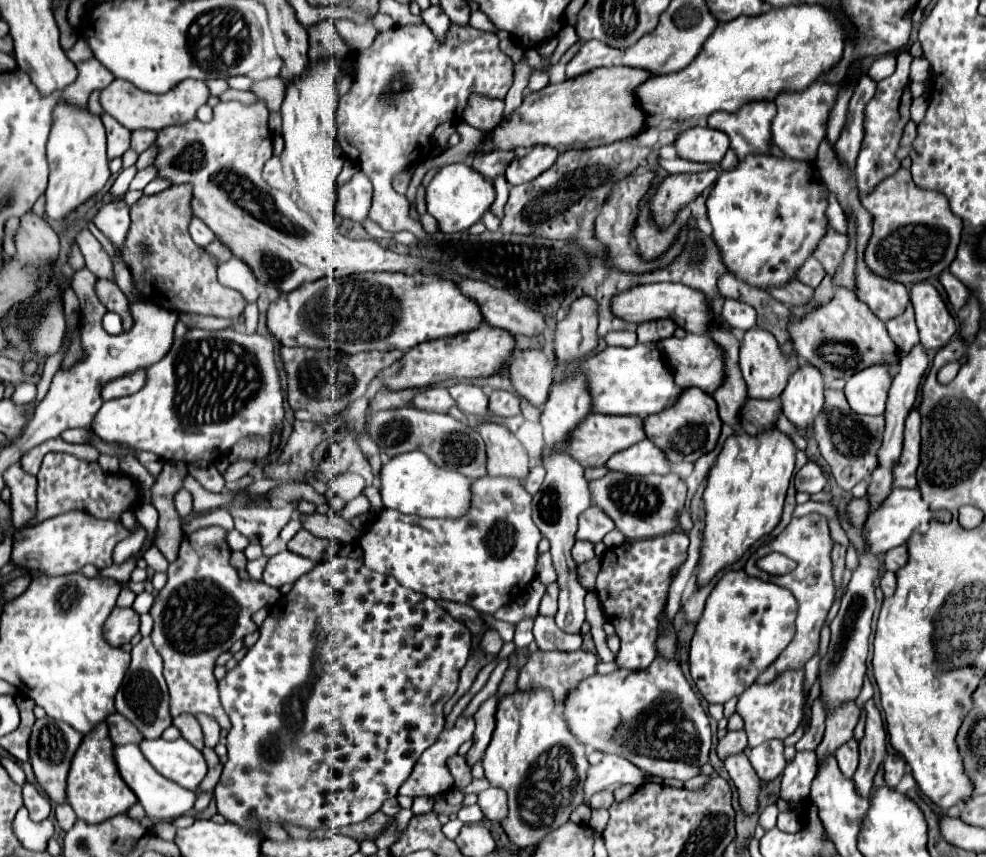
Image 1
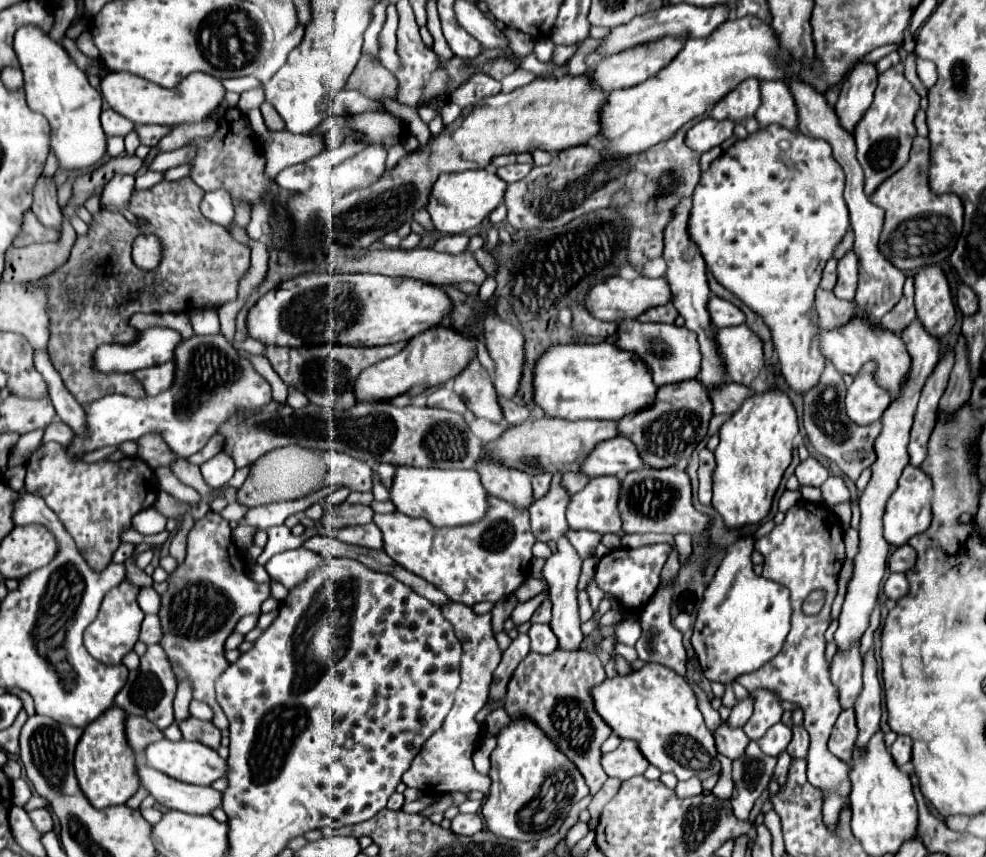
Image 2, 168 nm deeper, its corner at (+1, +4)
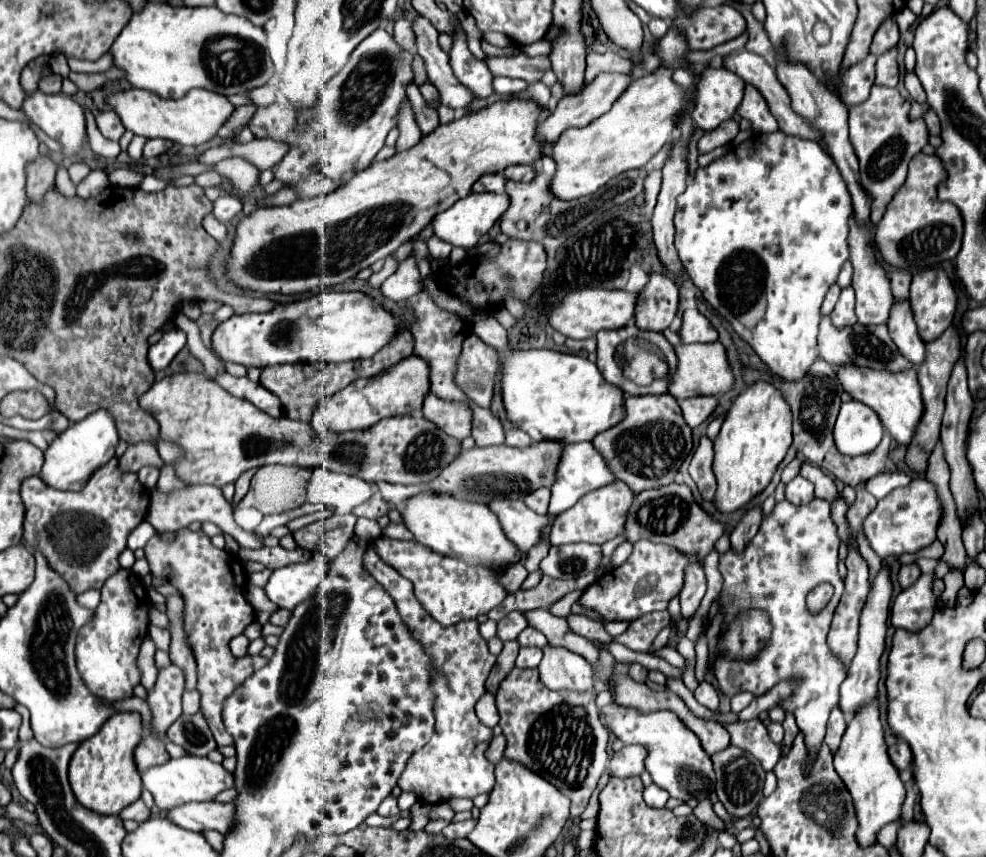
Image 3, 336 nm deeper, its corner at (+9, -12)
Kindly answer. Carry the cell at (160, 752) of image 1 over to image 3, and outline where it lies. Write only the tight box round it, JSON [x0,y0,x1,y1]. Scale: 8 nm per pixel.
[141,754,233,810]

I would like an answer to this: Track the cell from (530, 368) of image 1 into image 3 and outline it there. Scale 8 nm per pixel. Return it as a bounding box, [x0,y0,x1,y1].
[455,334,499,408]

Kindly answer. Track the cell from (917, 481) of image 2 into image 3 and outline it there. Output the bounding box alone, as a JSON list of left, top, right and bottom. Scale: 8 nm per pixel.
[863,478,941,556]

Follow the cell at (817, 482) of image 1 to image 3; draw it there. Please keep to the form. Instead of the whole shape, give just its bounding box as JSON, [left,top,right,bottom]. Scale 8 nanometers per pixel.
[785,476,815,504]

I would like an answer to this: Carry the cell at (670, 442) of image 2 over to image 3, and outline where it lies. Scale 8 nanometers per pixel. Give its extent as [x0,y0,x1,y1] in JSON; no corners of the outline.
[593,394,693,494]

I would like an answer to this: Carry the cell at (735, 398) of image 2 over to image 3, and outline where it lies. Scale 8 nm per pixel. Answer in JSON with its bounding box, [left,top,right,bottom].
[679,396,717,428]

